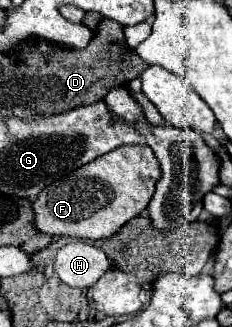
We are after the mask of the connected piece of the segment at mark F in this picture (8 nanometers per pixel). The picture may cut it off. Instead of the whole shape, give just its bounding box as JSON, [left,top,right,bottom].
[34,144,160,240]

